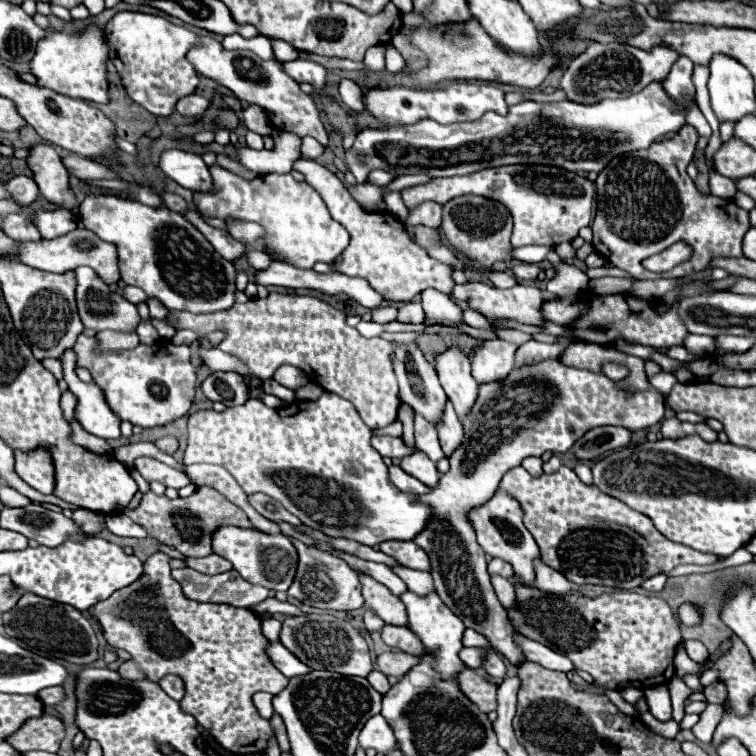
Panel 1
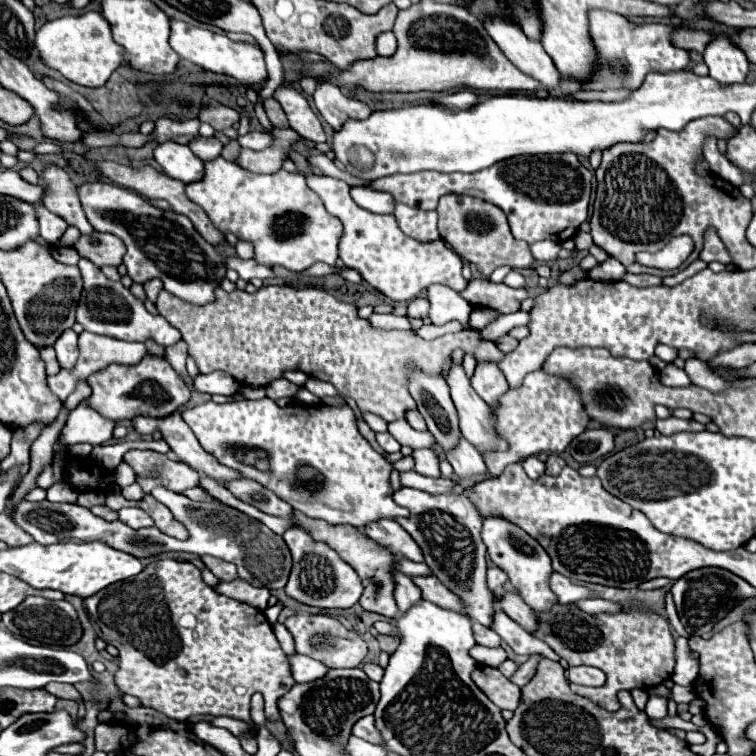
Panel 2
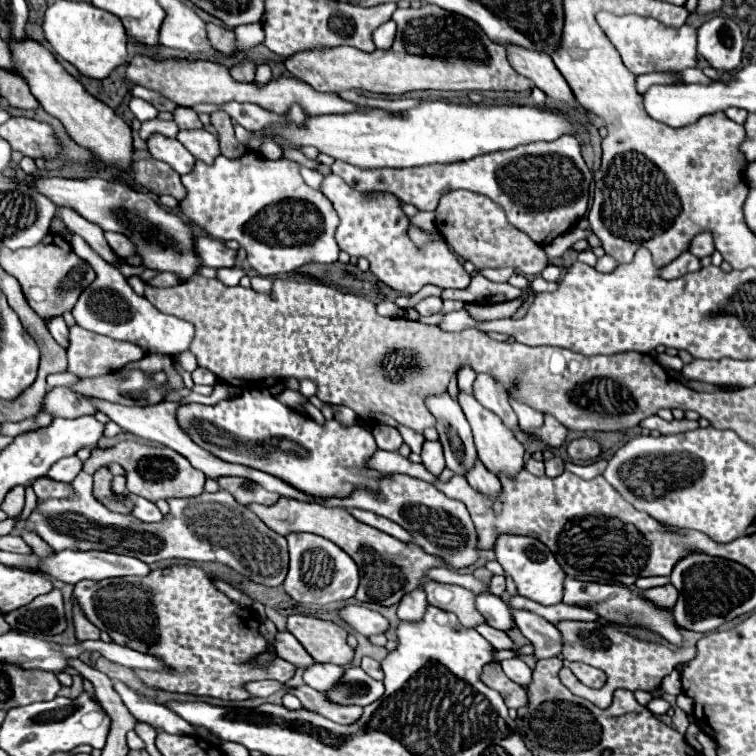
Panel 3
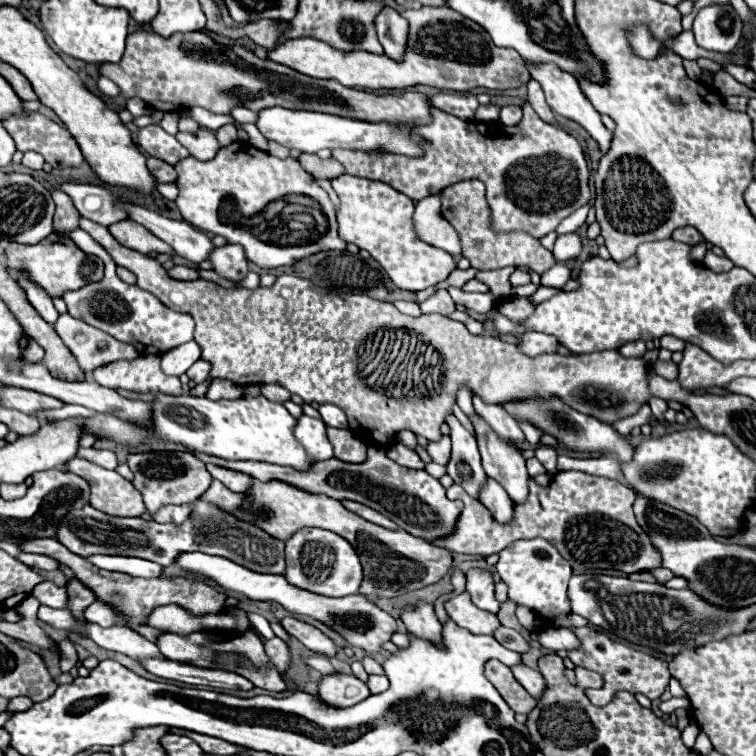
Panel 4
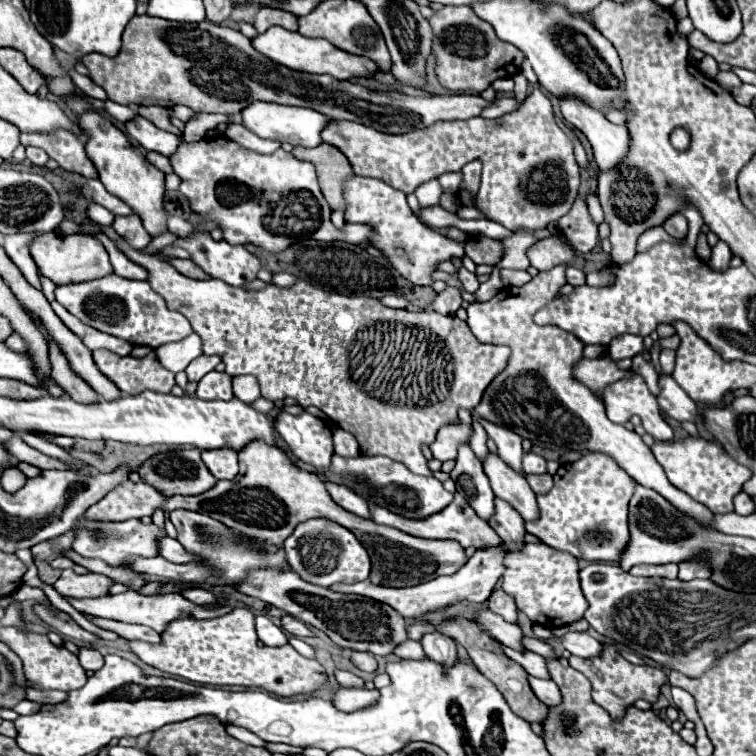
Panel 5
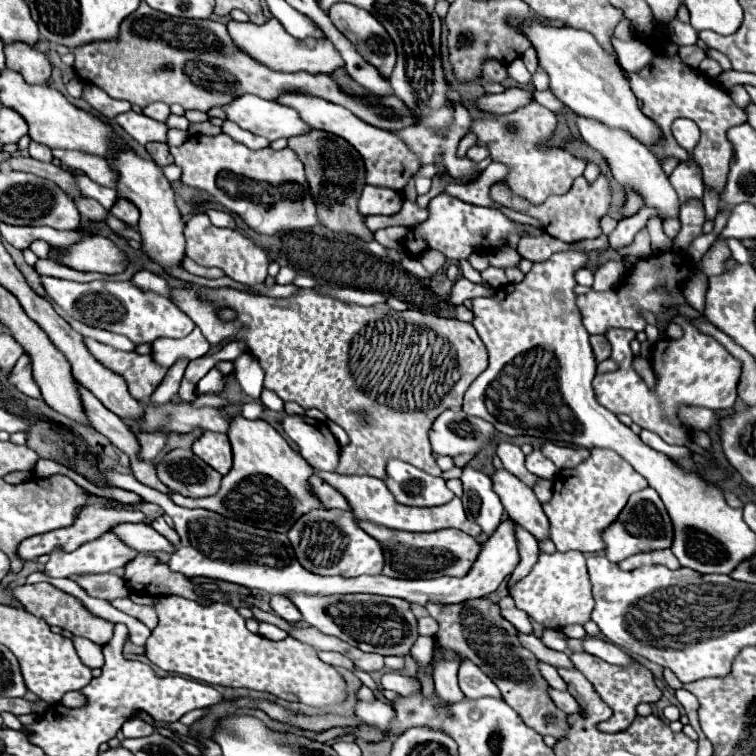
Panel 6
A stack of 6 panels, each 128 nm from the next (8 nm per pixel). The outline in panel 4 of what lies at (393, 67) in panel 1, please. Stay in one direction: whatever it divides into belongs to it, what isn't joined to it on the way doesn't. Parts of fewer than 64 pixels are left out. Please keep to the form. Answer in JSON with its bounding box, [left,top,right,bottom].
[376,6,408,60]

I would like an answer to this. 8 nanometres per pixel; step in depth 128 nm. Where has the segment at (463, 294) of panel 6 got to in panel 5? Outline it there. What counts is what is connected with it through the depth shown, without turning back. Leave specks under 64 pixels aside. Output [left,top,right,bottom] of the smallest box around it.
[432,286,462,316]

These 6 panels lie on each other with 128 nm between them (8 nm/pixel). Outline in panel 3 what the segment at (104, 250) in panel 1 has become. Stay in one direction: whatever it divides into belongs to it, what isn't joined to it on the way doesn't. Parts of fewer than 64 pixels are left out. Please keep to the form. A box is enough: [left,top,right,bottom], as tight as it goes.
[106,232,136,258]

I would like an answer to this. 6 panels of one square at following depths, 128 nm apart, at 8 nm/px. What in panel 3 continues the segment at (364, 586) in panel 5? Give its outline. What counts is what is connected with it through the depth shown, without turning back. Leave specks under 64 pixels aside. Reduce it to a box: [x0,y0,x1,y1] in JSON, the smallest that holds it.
[476,592,512,630]

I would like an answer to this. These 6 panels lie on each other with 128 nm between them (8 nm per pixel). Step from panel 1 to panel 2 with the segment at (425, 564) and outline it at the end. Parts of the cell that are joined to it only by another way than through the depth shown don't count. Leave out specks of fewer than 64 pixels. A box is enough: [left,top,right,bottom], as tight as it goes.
[364,520,422,562]

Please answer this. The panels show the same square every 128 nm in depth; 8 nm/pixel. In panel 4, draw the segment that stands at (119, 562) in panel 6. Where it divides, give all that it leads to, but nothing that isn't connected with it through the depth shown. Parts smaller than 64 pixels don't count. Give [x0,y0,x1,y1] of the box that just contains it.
[56,502,284,572]

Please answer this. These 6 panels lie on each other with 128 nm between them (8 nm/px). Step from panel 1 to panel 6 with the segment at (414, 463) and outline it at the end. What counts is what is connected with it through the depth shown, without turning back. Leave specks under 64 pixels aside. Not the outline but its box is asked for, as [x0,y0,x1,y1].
[430,408,496,456]

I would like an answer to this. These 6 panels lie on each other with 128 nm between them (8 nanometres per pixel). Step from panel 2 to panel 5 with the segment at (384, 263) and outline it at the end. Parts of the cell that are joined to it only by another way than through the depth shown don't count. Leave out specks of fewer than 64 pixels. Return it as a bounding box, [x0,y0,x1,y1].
[344,176,466,286]

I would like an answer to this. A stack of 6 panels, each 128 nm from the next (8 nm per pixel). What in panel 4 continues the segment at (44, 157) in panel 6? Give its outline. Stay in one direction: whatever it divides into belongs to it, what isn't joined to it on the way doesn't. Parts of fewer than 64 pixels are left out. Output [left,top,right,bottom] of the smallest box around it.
[22,152,44,170]

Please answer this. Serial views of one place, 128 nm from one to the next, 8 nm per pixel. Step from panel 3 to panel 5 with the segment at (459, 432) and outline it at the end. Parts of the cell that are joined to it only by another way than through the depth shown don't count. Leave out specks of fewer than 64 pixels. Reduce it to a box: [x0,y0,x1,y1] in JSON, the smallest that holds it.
[450,444,496,520]

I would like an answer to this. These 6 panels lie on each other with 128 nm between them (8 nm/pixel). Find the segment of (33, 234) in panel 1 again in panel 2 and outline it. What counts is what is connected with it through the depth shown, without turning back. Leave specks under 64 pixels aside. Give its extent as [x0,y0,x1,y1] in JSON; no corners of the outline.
[50,246,80,265]

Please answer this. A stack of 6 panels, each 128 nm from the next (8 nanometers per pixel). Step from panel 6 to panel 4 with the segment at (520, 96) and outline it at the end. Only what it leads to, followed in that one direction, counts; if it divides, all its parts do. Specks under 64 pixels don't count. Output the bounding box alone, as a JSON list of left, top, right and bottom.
[100,26,432,126]

